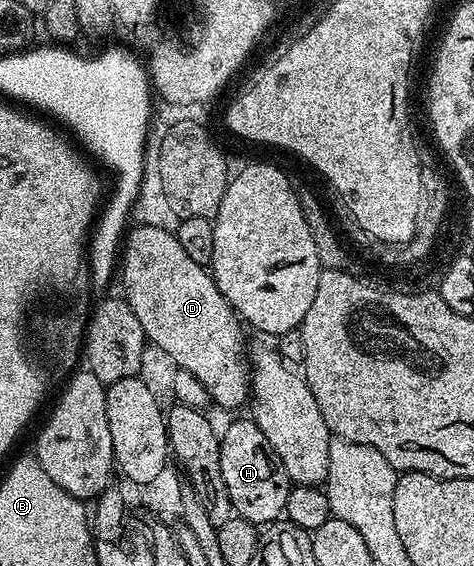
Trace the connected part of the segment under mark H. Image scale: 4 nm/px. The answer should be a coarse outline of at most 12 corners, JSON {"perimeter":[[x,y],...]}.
{"perimeter":[[250,417],[222,427],[232,511],[284,517],[293,483]]}

